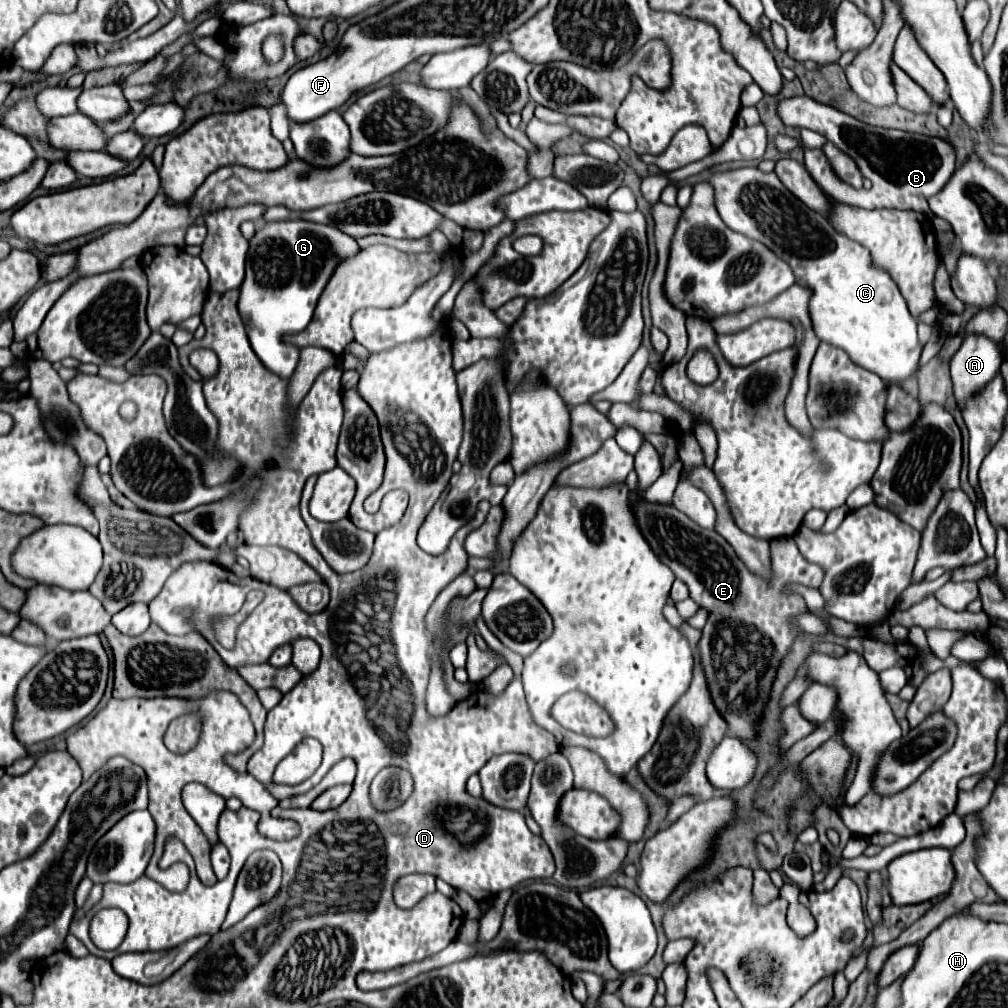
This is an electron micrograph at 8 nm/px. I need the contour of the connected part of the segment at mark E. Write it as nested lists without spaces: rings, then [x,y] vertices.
[[[642,500],[634,504],[634,510],[638,526],[652,550],[674,572],[674,576],[688,586],[692,592],[690,598],[710,612],[698,650],[718,712],[722,712],[734,736],[754,738],[754,726],[768,702],[776,668],[788,654],[794,636],[800,632],[796,626],[788,624],[788,618],[806,610],[804,598],[796,592],[786,592],[786,586],[804,584],[818,588],[822,582],[822,570],[800,556],[794,538],[774,538],[770,542],[774,578],[772,582],[766,582],[742,564],[732,546],[718,532],[698,528],[698,524],[674,506]]]

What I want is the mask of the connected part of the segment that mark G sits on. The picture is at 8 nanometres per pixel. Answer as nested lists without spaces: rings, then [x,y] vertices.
[[[306,220],[268,222],[254,234],[246,256],[246,278],[240,286],[238,312],[252,350],[270,372],[280,378],[292,376],[300,350],[284,344],[282,336],[302,332],[308,326],[318,296],[336,264],[358,250],[352,236],[344,236],[344,232],[338,232],[334,226]]]

